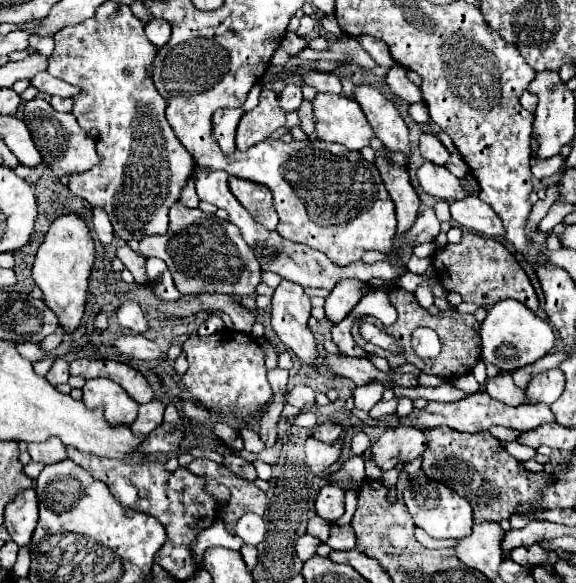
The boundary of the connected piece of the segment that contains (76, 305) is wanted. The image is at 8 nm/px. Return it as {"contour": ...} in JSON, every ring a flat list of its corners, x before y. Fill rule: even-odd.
{"contour":[[64,214,56,218,42,246,36,252,32,276,36,286,40,286,40,290,44,292,46,306,58,316,66,332,74,332,80,326,80,318,86,306,86,288,92,264,94,264,94,240,82,216]]}

